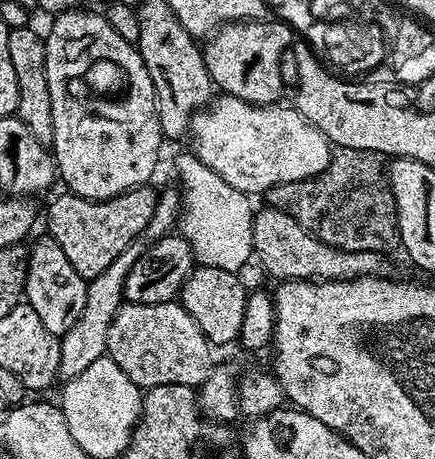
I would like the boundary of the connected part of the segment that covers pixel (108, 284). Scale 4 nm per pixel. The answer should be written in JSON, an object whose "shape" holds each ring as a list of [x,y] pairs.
{"shape":[[[176,188],[169,189],[166,193],[162,192],[157,198],[155,215],[151,215],[151,223],[147,223],[147,227],[143,227],[143,231],[139,231],[139,235],[126,249],[119,251],[119,255],[115,255],[115,263],[111,263],[111,267],[99,271],[99,275],[88,278],[87,307],[83,307],[83,315],[79,315],[79,319],[75,319],[75,327],[71,327],[71,331],[67,331],[60,337],[59,374],[62,378],[68,379],[79,375],[79,371],[91,367],[91,363],[95,363],[95,359],[106,356],[107,331],[125,301],[125,280],[131,267],[156,241],[170,236],[174,232],[180,215],[180,192]]]}

